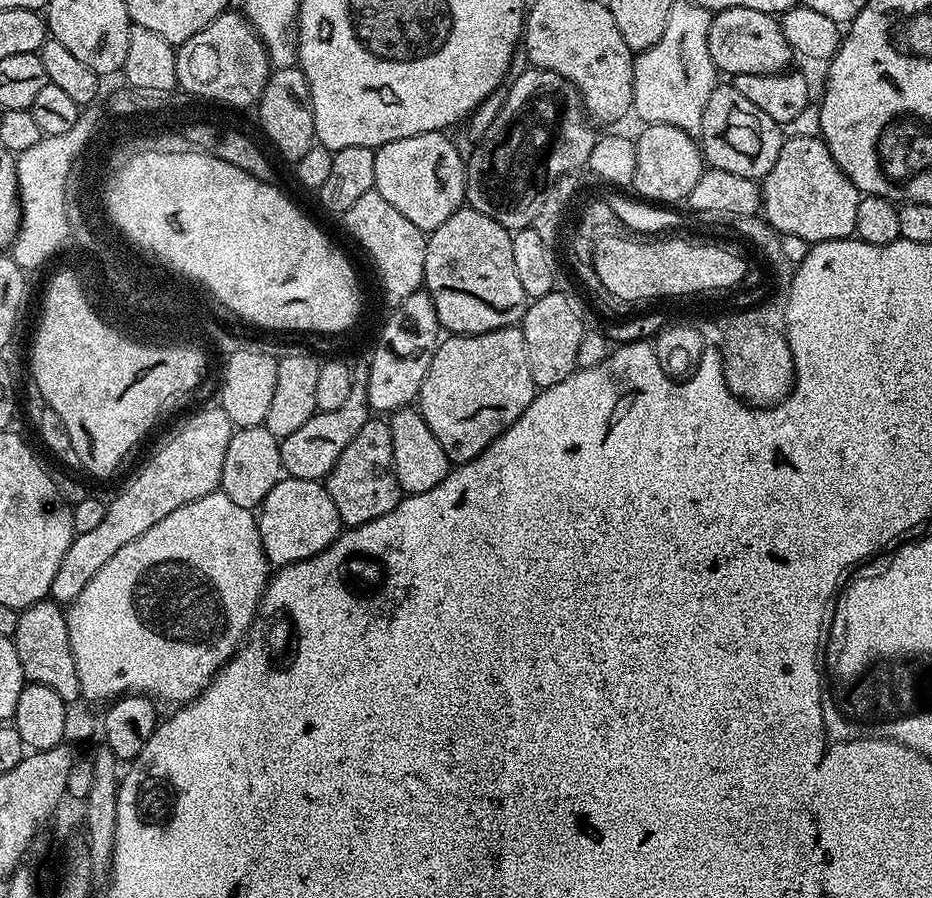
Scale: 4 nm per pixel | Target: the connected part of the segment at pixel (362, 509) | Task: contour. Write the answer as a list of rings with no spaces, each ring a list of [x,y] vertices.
[[[368,419],[362,430],[350,438],[346,450],[342,450],[342,458],[338,458],[336,465],[328,472],[326,487],[330,498],[334,498],[334,506],[338,506],[341,525],[348,528],[382,518],[382,514],[390,514],[390,510],[398,506],[402,489],[392,465],[392,443],[387,419]]]

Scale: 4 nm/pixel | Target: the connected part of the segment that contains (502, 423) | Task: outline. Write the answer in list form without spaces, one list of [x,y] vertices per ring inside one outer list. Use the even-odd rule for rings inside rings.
[[[519,327],[499,328],[473,336],[449,335],[432,353],[430,370],[420,387],[418,411],[442,442],[453,465],[468,464],[488,449],[530,406],[537,386],[530,378],[526,342]]]

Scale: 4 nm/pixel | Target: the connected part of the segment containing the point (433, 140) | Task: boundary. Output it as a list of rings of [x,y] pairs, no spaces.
[[[444,132],[414,134],[410,138],[398,138],[375,149],[375,191],[398,210],[408,221],[414,222],[424,233],[434,231],[450,214],[457,212],[465,203],[465,157],[460,156],[452,140]]]

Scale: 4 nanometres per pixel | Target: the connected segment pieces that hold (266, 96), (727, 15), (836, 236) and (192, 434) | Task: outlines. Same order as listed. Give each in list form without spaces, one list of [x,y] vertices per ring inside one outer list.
[[[277,68],[271,73],[258,101],[260,108],[260,128],[268,135],[268,140],[288,159],[294,162],[306,154],[317,143],[312,99],[304,72],[295,68]]]
[[[731,8],[715,13],[710,22],[708,35],[710,58],[714,62],[717,73],[728,72],[729,77],[738,74],[774,74],[783,72],[794,60],[792,47],[780,29],[780,21],[776,16],[766,14],[762,10],[742,10]]]
[[[820,136],[790,137],[785,139],[782,150],[778,150],[778,158],[774,166],[762,181],[762,216],[780,236],[798,234],[798,238],[806,238],[809,245],[821,244],[827,240],[847,240],[855,233],[858,218],[858,202],[862,193],[846,178],[846,174],[834,162],[830,150],[824,145]]]
[[[219,406],[200,408],[193,416],[188,416],[160,445],[156,453],[144,464],[144,469],[106,504],[106,518],[87,534],[75,533],[62,558],[62,566],[58,566],[58,574],[54,574],[51,599],[61,606],[71,605],[73,600],[82,594],[86,582],[126,546],[126,542],[134,542],[150,526],[162,522],[166,514],[174,514],[182,506],[202,498],[206,494],[217,491],[222,478],[222,462],[226,459],[226,446],[230,446],[230,438],[234,425]]]

